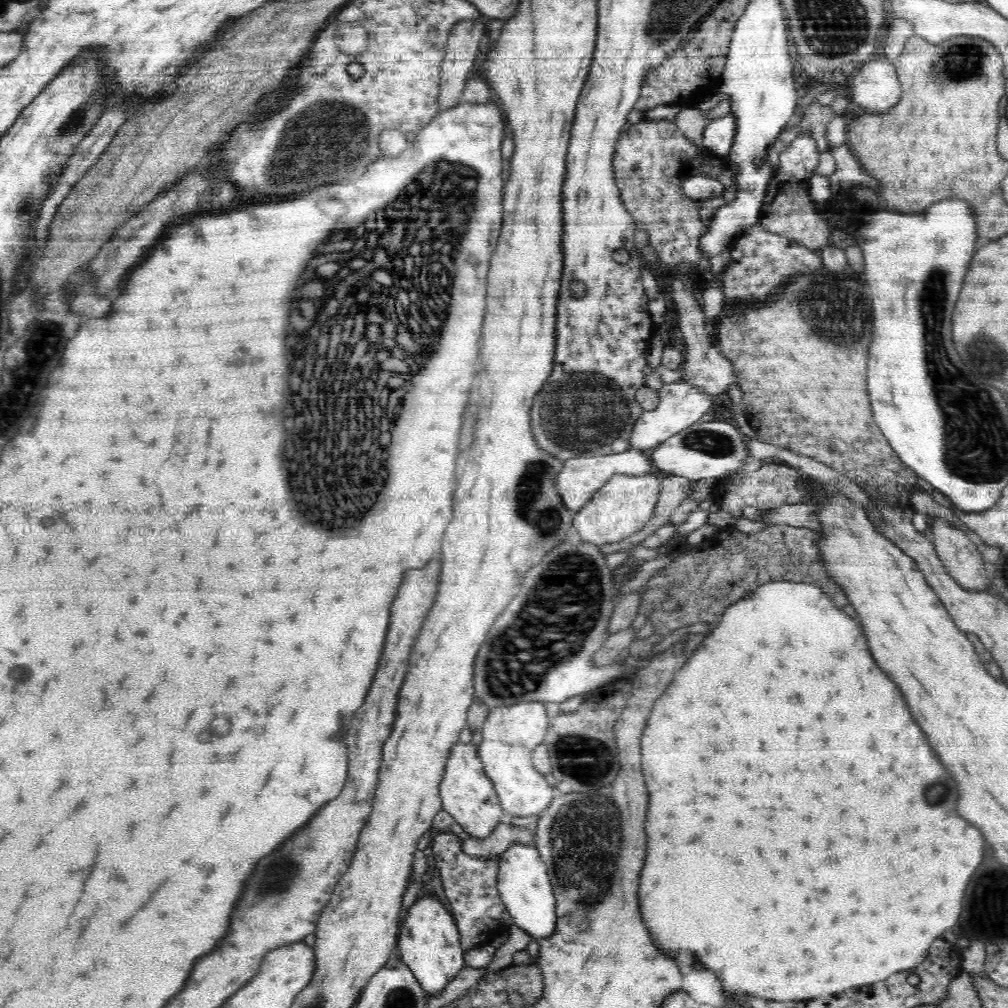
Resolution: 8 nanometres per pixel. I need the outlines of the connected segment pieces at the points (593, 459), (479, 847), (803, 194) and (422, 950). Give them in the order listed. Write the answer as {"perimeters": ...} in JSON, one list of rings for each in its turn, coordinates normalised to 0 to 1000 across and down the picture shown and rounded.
{"perimeters":[[[[626,444],[619,448],[603,450],[599,452],[577,451],[575,453],[561,457],[559,466],[553,471],[553,488],[558,495],[558,499],[563,506],[573,508],[579,501],[587,496],[602,479],[607,472],[611,470],[622,472],[642,472],[653,470],[649,465],[648,458],[645,456],[643,449],[633,445]]],[[[501,813],[480,833],[468,830],[462,831],[457,835],[457,841],[464,849],[484,851],[484,849],[495,848],[500,842],[513,835],[531,837],[530,832],[520,820],[509,820],[504,816],[504,813]]],[[[804,135],[790,136],[773,155],[773,167],[761,185],[760,200],[755,205],[753,223],[766,232],[780,234],[798,243],[798,246],[815,248],[824,242],[823,222],[804,196],[804,178],[813,157],[813,148]]],[[[422,888],[420,892],[414,891],[413,895],[406,901],[397,929],[395,929],[395,941],[397,942],[397,951],[405,961],[409,963],[415,975],[422,983],[425,990],[434,990],[437,982],[440,982],[452,968],[460,961],[461,942],[458,938],[458,930],[456,919],[448,912],[448,908],[442,904],[440,898],[437,896],[434,890]]]]}

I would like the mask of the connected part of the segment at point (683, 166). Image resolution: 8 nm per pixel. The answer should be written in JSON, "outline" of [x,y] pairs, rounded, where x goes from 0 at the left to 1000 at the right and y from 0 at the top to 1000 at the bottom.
{"outline":[[[637,119],[633,123],[622,125],[615,134],[611,149],[608,155],[608,174],[613,186],[618,203],[627,213],[632,226],[641,228],[644,232],[644,241],[652,251],[653,260],[646,263],[648,266],[666,268],[665,264],[673,261],[688,261],[697,275],[704,272],[704,257],[698,255],[698,251],[693,247],[693,238],[701,224],[694,219],[695,198],[687,198],[678,194],[674,185],[686,175],[698,174],[720,178],[722,169],[721,160],[718,157],[702,153],[697,146],[687,143],[675,128],[665,120]]]}

